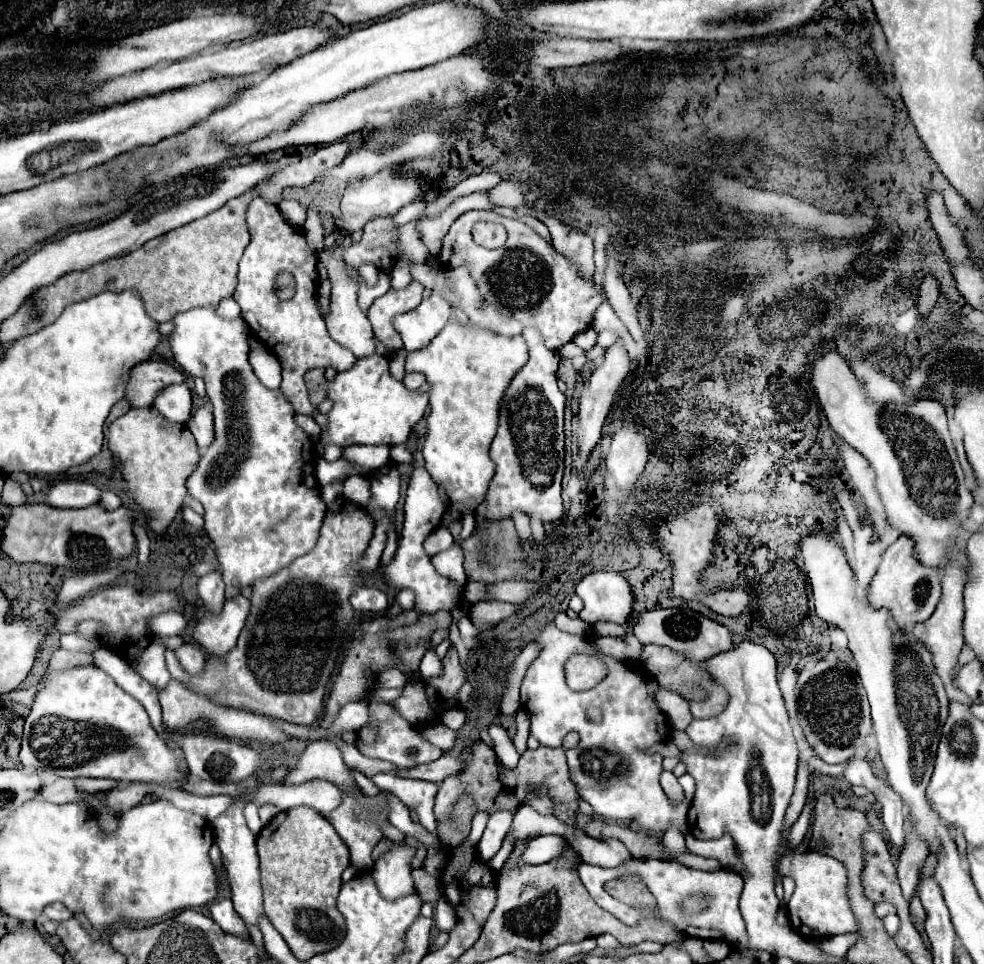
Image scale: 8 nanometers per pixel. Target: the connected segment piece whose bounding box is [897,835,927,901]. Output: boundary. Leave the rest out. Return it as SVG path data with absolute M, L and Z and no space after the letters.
M907 835L905 851L899 855L899 867L897 867L899 883L901 883L901 889L903 889L903 895L905 895L907 901L913 899L913 893L917 889L917 883L919 883L917 869L927 859L927 849L925 847L927 845L921 839Z

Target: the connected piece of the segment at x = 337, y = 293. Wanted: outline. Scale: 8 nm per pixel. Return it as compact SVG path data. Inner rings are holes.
M323 249L319 251L319 261L323 261L327 265L327 271L329 271L329 279L333 283L333 289L331 289L331 313L327 315L327 331L331 335L333 341L337 341L339 345L347 347L349 351L353 351L355 357L367 357L367 355L373 355L375 353L375 345L373 345L373 333L371 333L371 323L369 319L365 317L365 313L359 309L357 305L357 283L353 283L343 265L339 261L335 261L331 257L331 251Z

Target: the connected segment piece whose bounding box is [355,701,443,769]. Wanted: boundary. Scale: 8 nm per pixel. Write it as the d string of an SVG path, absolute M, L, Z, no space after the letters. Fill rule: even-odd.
M373 701L369 703L369 725L377 729L377 737L373 743L361 743L355 741L355 747L365 755L365 757L373 757L373 759L385 759L389 763L393 763L393 767L397 769L413 769L417 765L435 761L443 755L443 751L437 745L431 745L429 741L425 741L425 737L413 727L409 725L393 707L393 703L385 703L385 701Z

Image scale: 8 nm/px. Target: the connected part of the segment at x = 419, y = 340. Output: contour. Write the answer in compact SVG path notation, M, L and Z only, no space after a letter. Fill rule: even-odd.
M433 293L417 309L397 315L393 323L405 343L405 349L417 351L421 347L427 347L427 343L435 335L439 335L441 327L445 327L449 319L451 319L449 303L439 293Z

